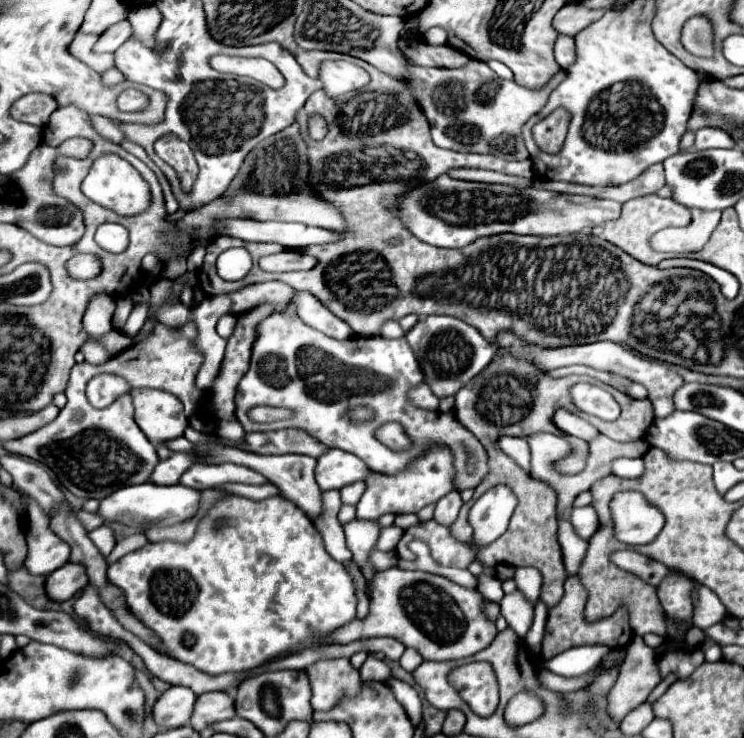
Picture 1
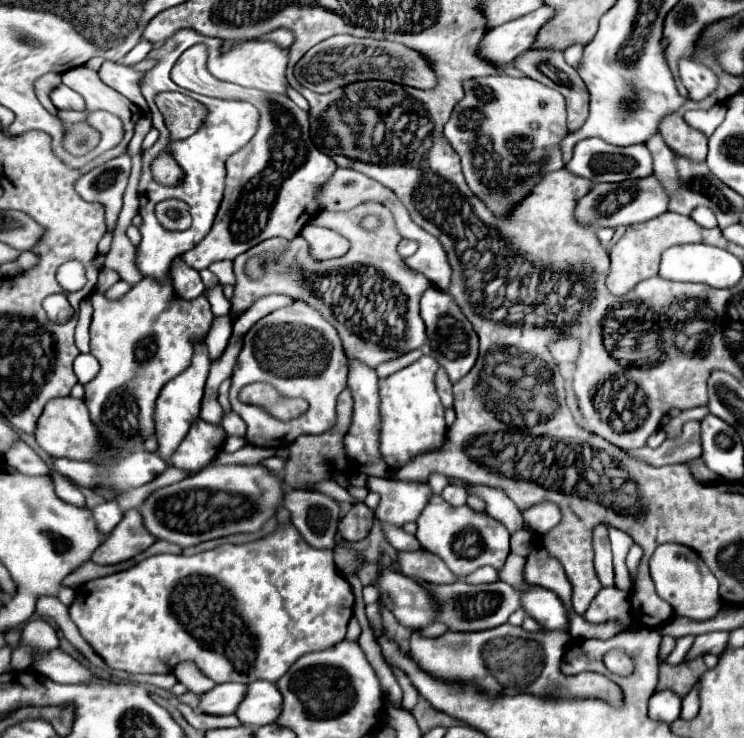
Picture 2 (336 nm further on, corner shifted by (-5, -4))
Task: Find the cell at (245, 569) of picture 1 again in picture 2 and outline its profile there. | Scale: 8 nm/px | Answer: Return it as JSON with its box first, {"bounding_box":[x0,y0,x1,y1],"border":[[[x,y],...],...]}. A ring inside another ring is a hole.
{"bounding_box":[70,523,354,685],"border":[[[286,523],[286,525],[278,525],[274,533],[266,535],[258,541],[252,541],[252,543],[242,543],[242,545],[228,545],[226,543],[226,545],[220,545],[216,549],[202,551],[202,553],[190,555],[190,557],[186,557],[186,555],[148,557],[126,571],[88,581],[82,587],[78,587],[76,599],[70,607],[70,617],[76,623],[76,627],[80,629],[80,635],[94,647],[94,651],[98,651],[98,655],[112,669],[122,669],[128,673],[174,673],[176,665],[180,665],[184,661],[192,661],[214,683],[234,681],[234,683],[248,685],[248,683],[254,683],[258,679],[266,679],[266,681],[276,683],[300,655],[310,653],[310,651],[320,651],[326,647],[332,647],[334,643],[340,643],[346,637],[346,625],[348,625],[350,617],[354,615],[352,587],[346,581],[346,577],[342,577],[340,571],[336,569],[334,559],[332,559],[332,551],[330,549],[314,549],[304,539],[300,545],[300,539],[302,537],[292,527],[292,523]]]}

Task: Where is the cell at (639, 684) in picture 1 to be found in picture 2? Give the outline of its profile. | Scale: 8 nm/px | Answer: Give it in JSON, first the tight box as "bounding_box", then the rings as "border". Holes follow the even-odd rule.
{"bounding_box":[686,631,728,661],"border":[[[718,631],[718,633],[704,633],[704,635],[698,635],[690,647],[690,651],[686,653],[686,661],[692,661],[696,659],[698,655],[704,657],[706,653],[714,653],[714,655],[720,655],[726,647],[726,641],[728,641],[728,633],[726,631]]]}

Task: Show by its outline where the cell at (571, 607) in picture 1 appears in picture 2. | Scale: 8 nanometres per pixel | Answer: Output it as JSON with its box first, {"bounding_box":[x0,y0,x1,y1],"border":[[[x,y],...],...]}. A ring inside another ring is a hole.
{"bounding_box":[582,587,632,627],"border":[[[604,587],[590,603],[588,611],[582,615],[588,623],[608,623],[616,621],[622,627],[628,627],[632,623],[630,617],[630,603],[628,593],[620,591],[616,587]]]}

